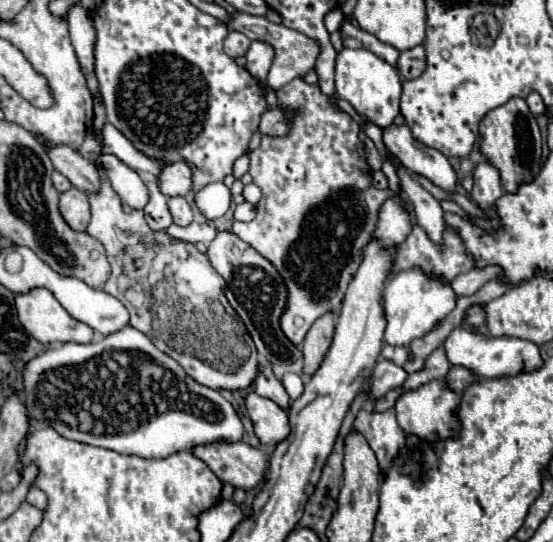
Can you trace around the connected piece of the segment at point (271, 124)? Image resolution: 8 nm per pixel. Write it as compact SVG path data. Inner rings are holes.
M277 106L273 110L267 110L261 118L259 132L261 134L271 134L271 136L285 136L289 130L289 124L285 122L285 112Z

